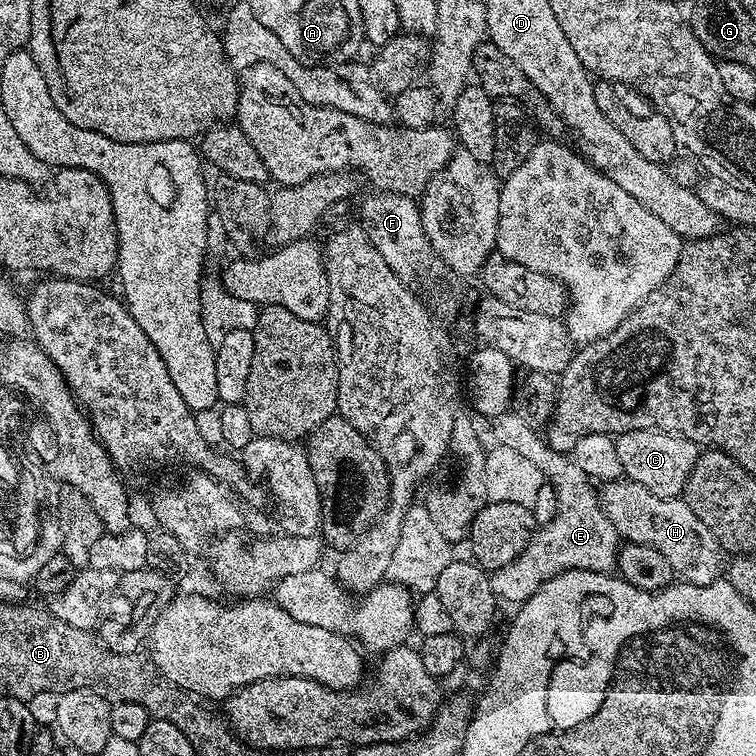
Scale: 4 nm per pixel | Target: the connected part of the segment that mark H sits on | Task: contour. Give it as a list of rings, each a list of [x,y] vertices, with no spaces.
[[[627,478],[605,483],[603,488],[599,498],[604,506],[604,513],[608,515],[610,522],[614,522],[627,543],[654,546],[654,550],[659,550],[665,556],[673,573],[685,584],[706,586],[721,579],[726,568],[725,553],[714,534],[710,534],[710,530],[706,530],[706,526],[698,522],[698,514],[690,510],[684,499],[658,498],[658,494],[650,494],[646,486],[635,484]]]

